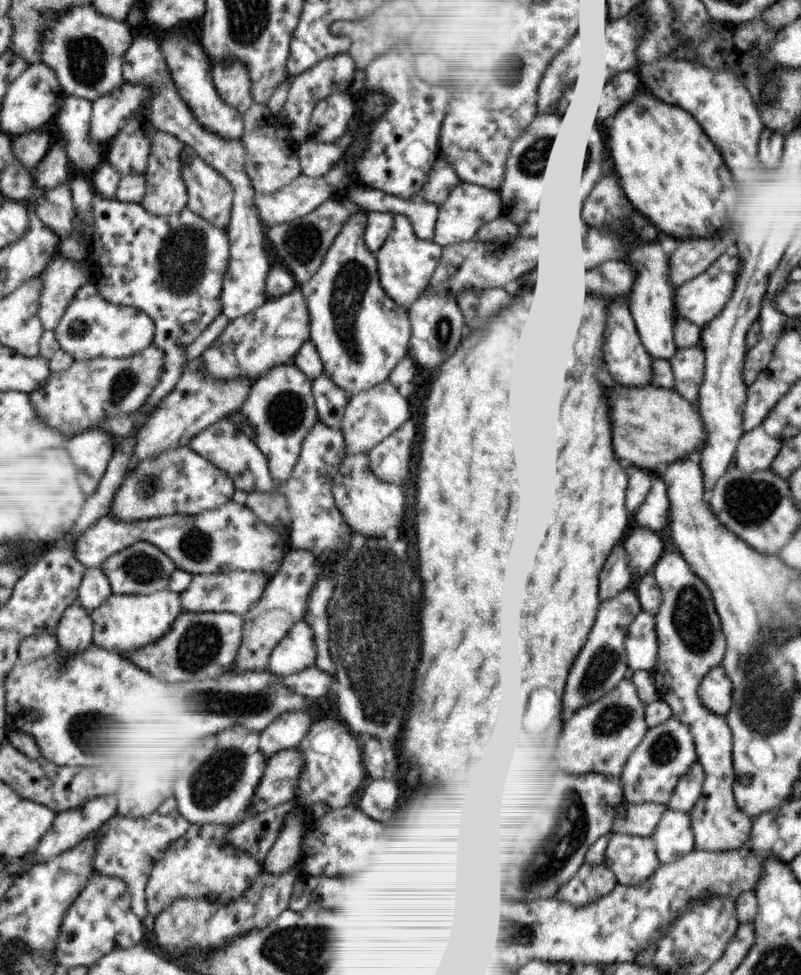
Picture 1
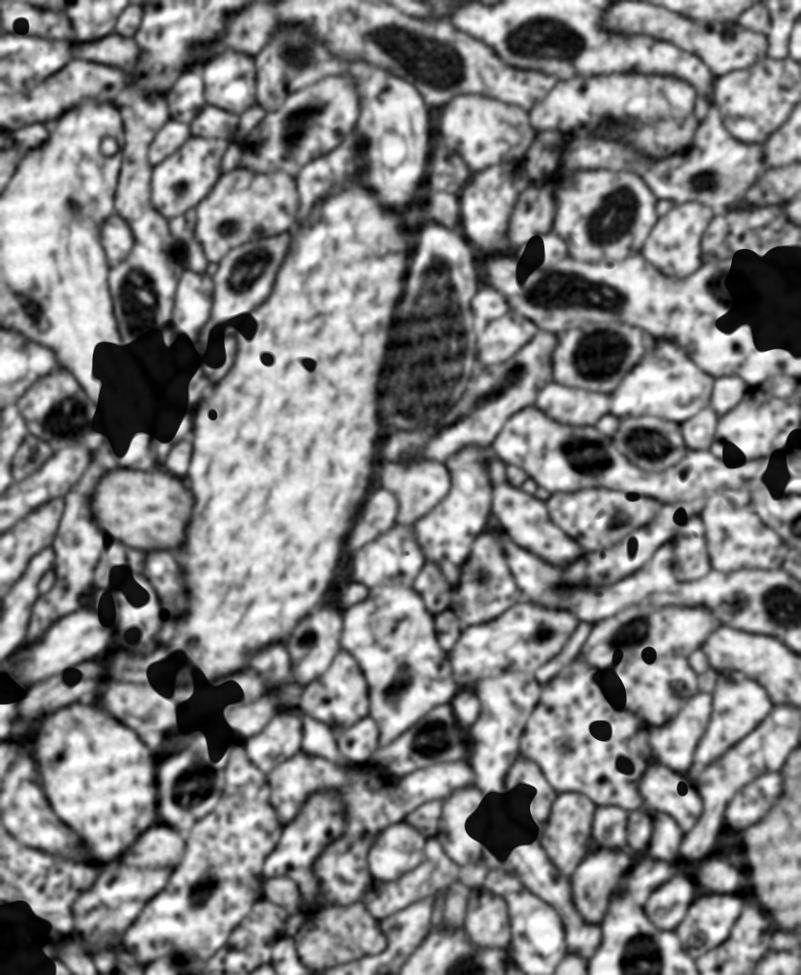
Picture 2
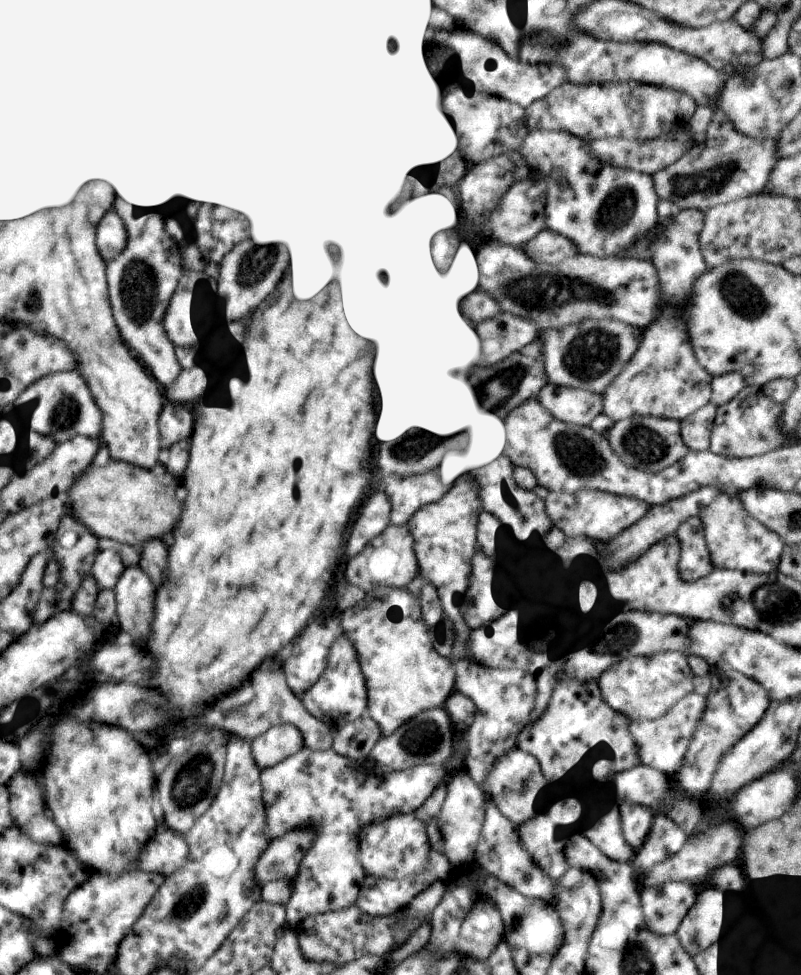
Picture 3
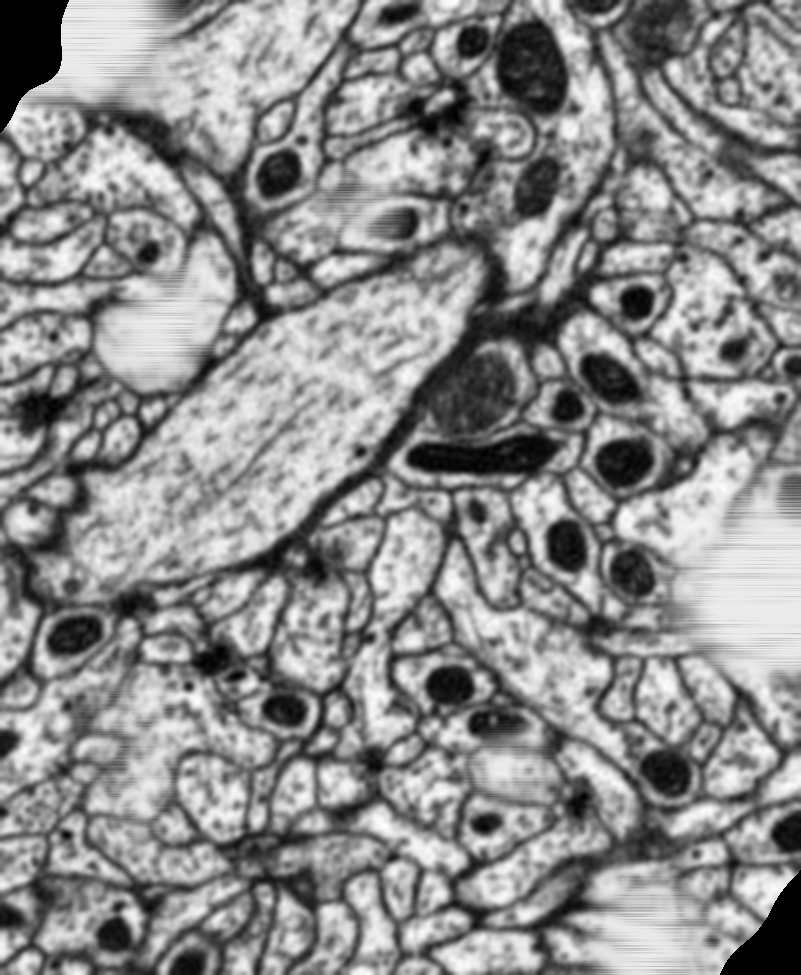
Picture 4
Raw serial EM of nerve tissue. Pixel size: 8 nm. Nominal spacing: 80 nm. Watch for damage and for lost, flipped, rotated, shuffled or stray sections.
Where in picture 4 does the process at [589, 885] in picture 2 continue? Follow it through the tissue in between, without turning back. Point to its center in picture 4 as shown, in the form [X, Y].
[338, 927]

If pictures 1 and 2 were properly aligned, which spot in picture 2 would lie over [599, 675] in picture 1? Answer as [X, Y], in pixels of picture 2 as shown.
[240, 274]

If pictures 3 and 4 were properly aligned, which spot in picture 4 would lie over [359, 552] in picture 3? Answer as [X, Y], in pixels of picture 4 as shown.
[332, 523]

